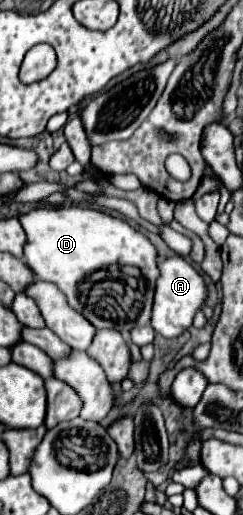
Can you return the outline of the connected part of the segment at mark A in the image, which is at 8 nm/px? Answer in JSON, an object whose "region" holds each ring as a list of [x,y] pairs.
{"region":[[[181,256],[167,258],[165,262],[159,264],[159,270],[161,270],[161,276],[157,280],[151,326],[155,328],[157,334],[161,334],[165,338],[175,338],[175,336],[183,334],[193,324],[197,310],[207,300],[207,286],[205,286],[203,276]]]}

